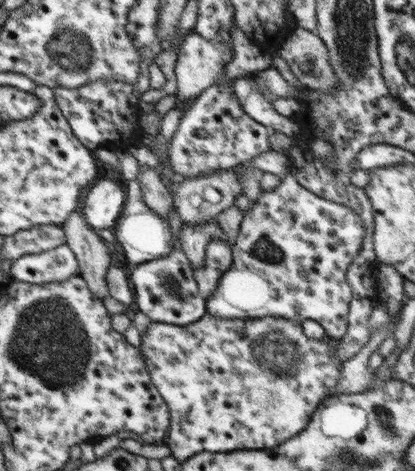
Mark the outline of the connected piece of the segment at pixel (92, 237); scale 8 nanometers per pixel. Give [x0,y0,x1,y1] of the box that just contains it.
[61,186,110,300]

